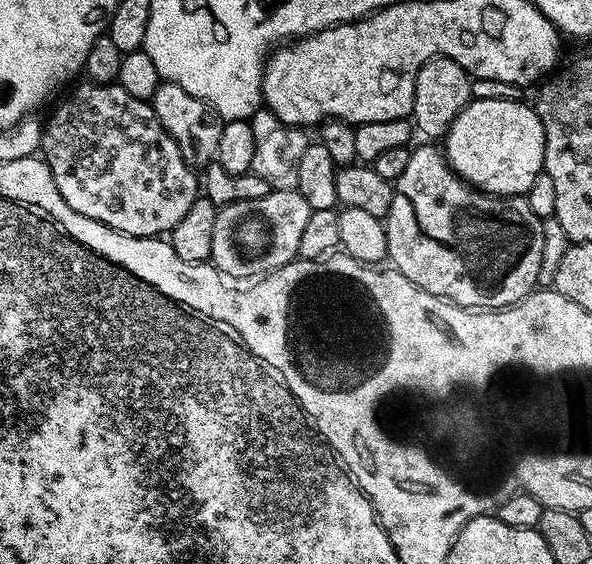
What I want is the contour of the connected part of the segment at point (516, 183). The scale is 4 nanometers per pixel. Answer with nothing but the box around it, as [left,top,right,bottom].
[443,99,545,196]

